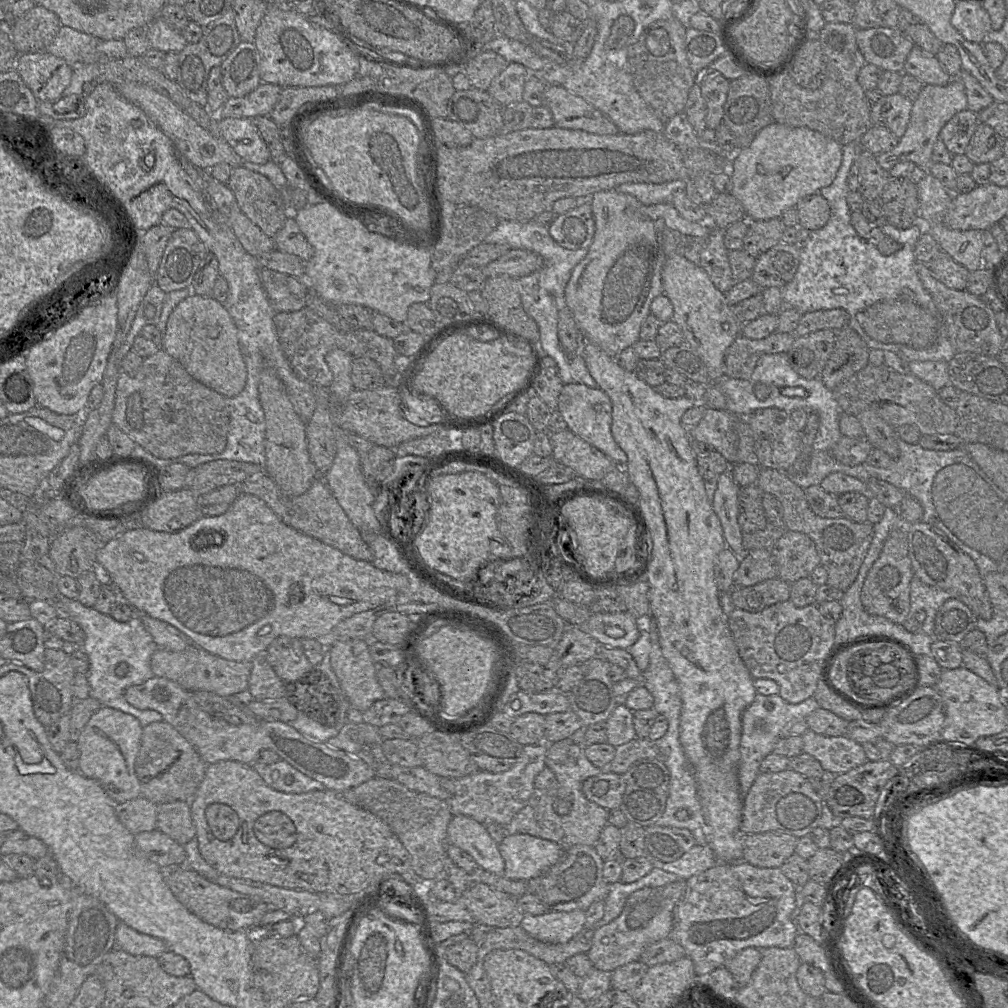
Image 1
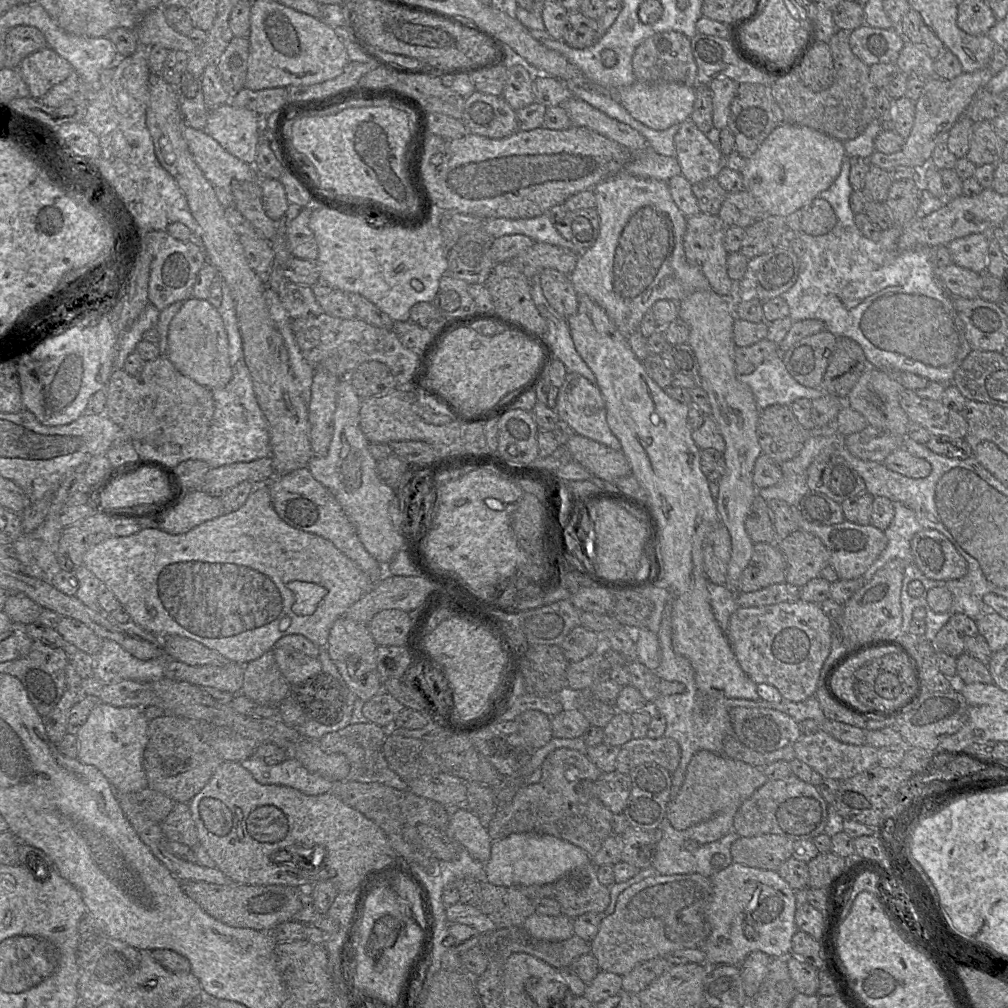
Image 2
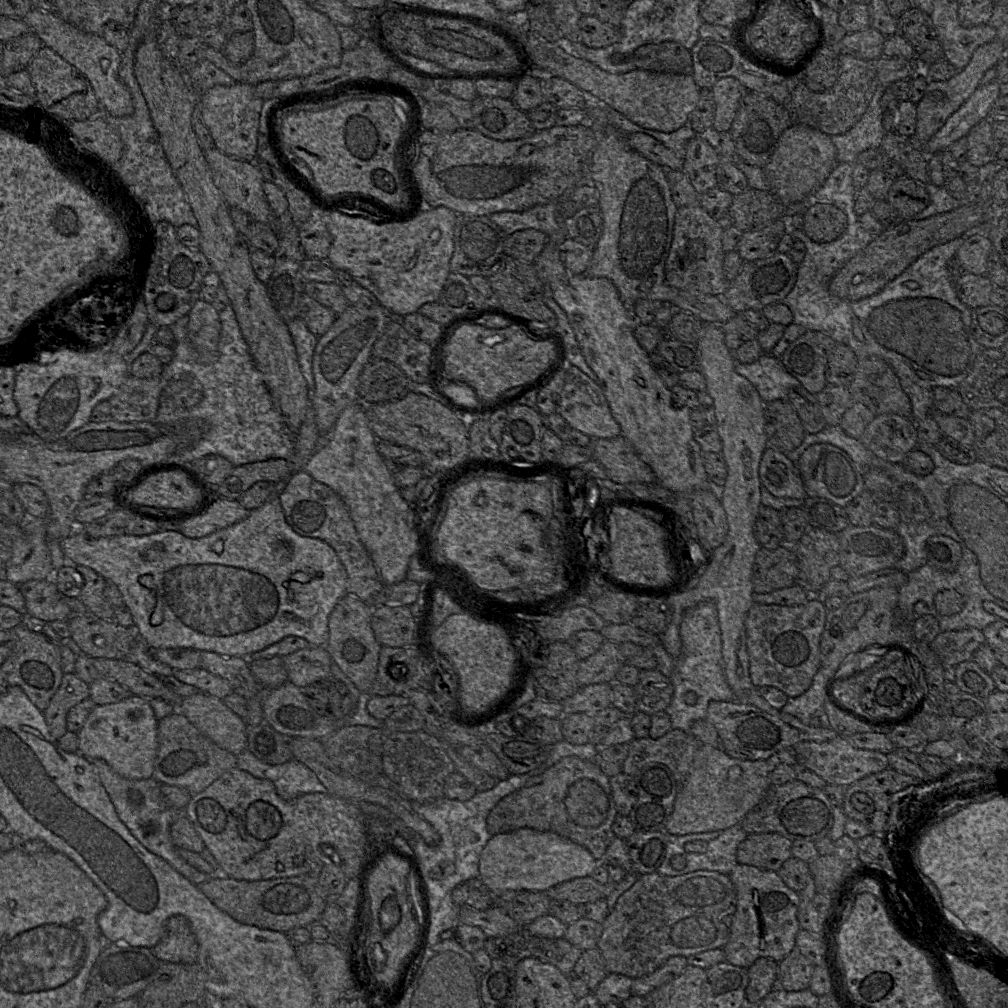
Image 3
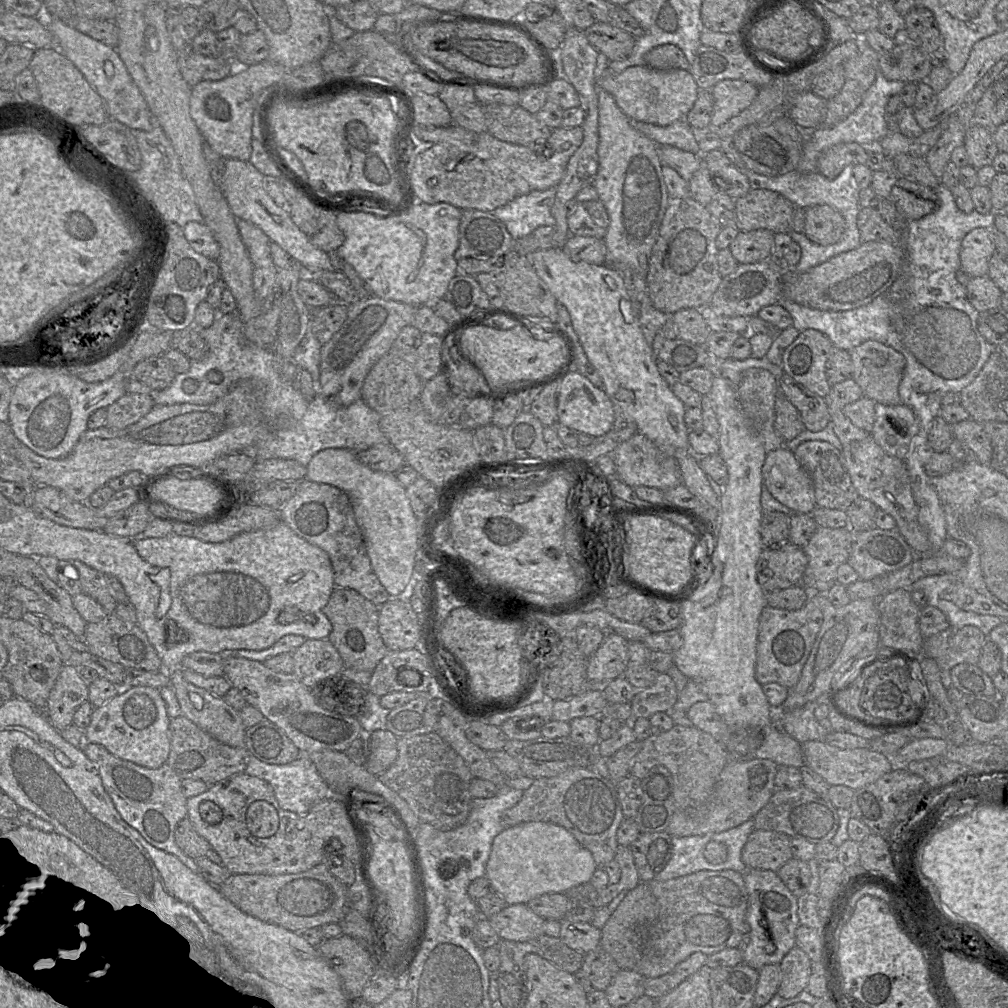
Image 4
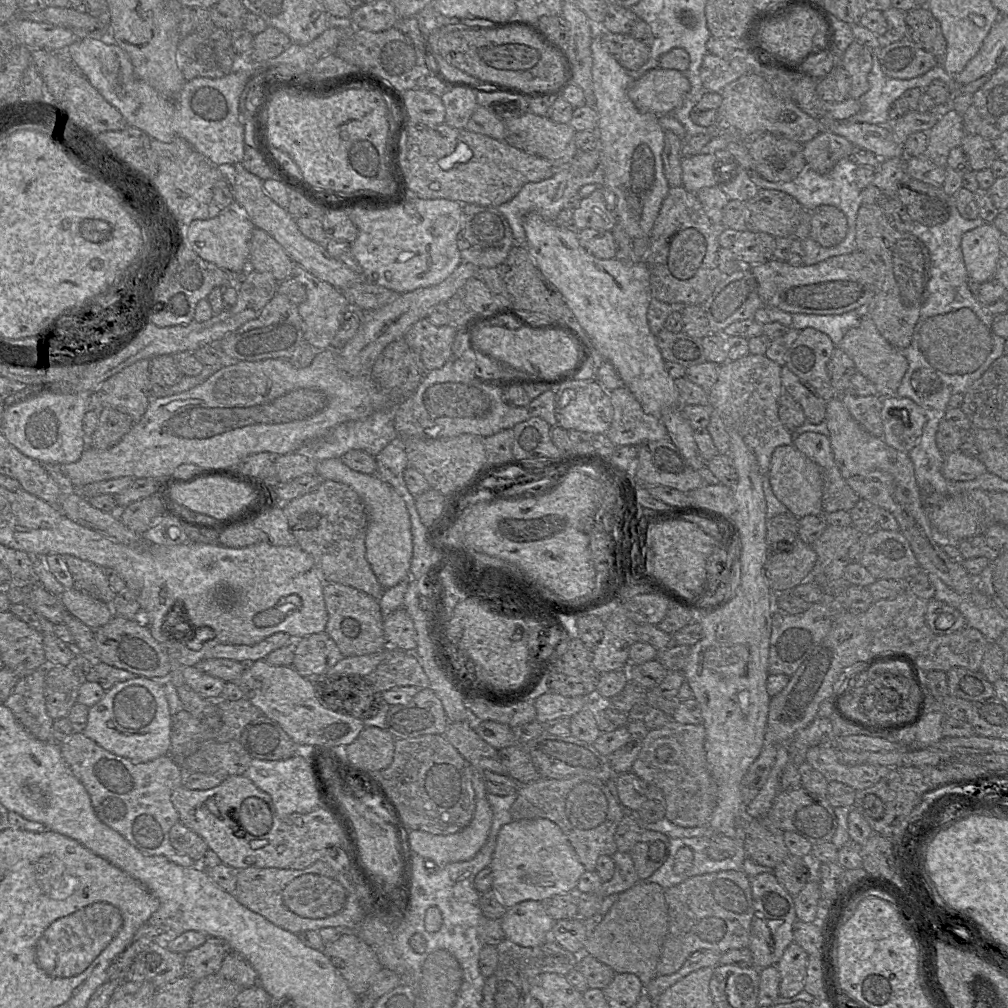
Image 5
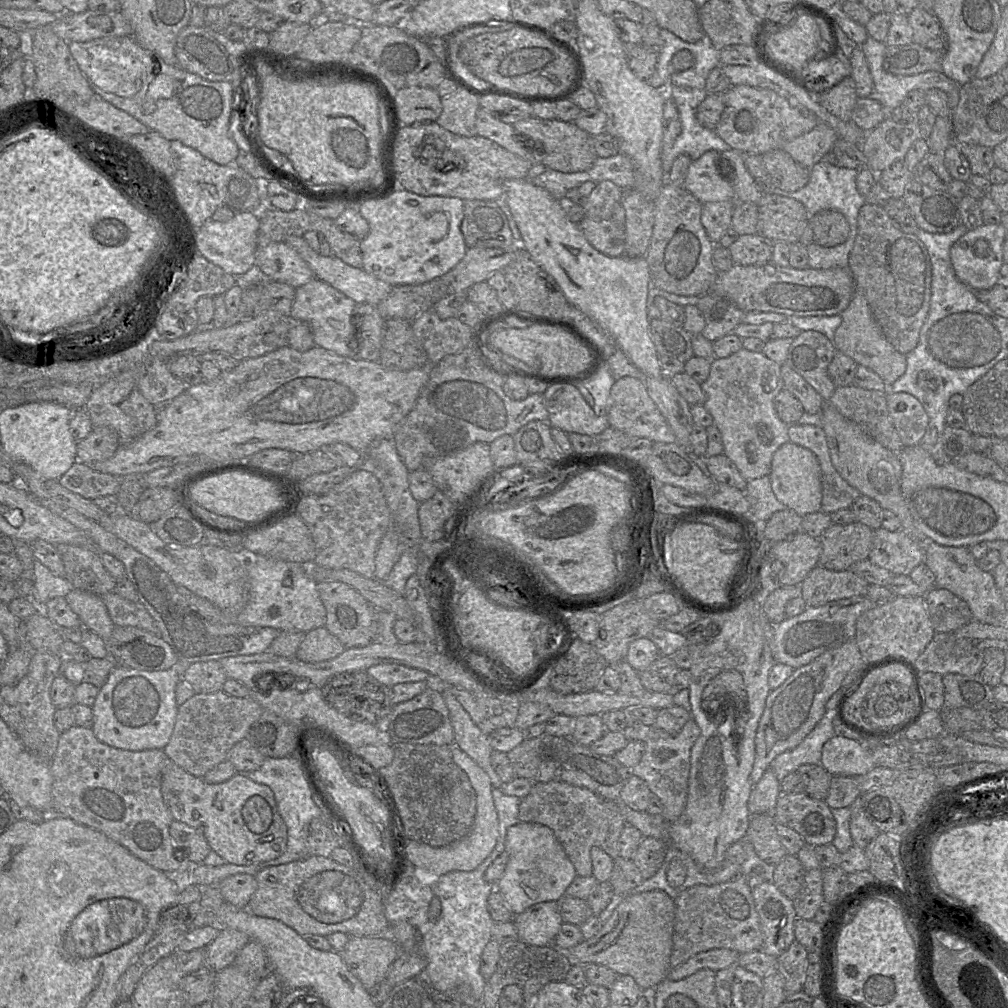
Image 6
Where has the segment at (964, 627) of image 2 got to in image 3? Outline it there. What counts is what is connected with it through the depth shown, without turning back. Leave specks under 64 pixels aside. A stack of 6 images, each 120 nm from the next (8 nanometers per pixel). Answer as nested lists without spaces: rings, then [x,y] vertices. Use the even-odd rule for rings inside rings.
[[[965,628],[958,631],[940,632],[930,643],[930,647],[944,669],[971,660],[974,651],[984,643],[986,639],[981,630]]]

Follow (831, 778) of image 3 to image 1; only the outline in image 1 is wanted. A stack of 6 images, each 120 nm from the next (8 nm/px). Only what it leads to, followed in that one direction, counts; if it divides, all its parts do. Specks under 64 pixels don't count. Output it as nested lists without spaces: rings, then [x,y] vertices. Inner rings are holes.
[[[808,729],[801,737],[803,752],[814,757],[824,771],[844,774],[868,761],[862,744],[848,736],[825,736]]]

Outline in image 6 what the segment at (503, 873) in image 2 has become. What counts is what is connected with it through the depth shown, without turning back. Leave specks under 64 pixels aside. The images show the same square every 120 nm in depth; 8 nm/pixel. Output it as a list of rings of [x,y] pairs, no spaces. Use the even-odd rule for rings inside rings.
[[[517,822],[506,831],[505,850],[508,862],[503,876],[496,883],[514,915],[524,912],[534,904],[558,902],[577,877],[553,830],[538,823]]]

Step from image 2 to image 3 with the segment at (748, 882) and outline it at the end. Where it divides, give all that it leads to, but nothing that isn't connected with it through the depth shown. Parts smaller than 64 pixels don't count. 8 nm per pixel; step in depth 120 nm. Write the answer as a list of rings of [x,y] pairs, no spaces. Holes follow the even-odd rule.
[[[738,864],[728,876],[736,891],[736,911],[732,917],[728,942],[722,948],[725,961],[747,969],[761,957],[771,958],[777,963],[781,962],[795,948],[796,935],[801,929],[797,919],[800,894],[787,887],[777,871]]]

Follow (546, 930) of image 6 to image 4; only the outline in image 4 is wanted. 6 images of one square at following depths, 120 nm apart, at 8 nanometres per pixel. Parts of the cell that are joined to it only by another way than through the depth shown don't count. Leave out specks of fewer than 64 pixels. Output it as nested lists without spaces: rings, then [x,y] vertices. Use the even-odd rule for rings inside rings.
[[[526,904],[506,905],[488,919],[502,940],[527,942],[542,934],[544,919]]]

